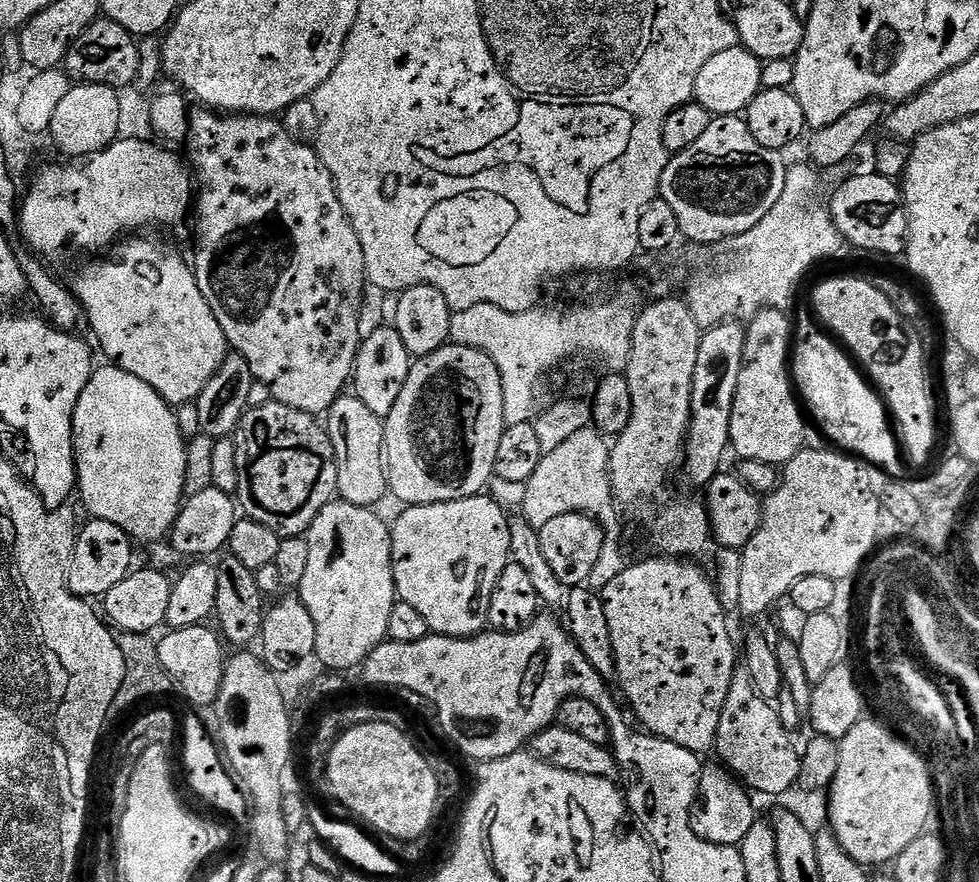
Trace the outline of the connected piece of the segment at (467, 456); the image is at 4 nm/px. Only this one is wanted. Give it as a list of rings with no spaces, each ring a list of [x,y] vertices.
[[[449,342],[443,348],[434,350],[430,354],[419,357],[413,363],[410,374],[402,386],[402,394],[398,394],[398,402],[388,411],[384,420],[384,451],[388,466],[388,486],[391,495],[405,500],[405,505],[433,504],[434,502],[448,502],[467,496],[475,496],[483,493],[488,484],[488,479],[493,479],[496,471],[496,459],[498,458],[498,446],[502,442],[502,434],[506,427],[504,418],[504,382],[500,377],[500,370],[492,357],[478,348],[471,348],[465,344]]]

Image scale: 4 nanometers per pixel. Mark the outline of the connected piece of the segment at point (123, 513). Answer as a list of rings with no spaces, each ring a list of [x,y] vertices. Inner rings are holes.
[[[105,363],[105,368],[97,367],[93,371],[91,378],[86,382],[86,390],[78,398],[78,406],[74,410],[72,419],[72,437],[76,447],[76,478],[78,481],[78,496],[84,499],[84,508],[89,513],[89,517],[97,520],[112,520],[116,524],[121,524],[125,532],[132,537],[133,541],[140,540],[160,540],[169,535],[178,518],[181,507],[186,499],[184,483],[187,480],[187,441],[184,438],[175,409],[161,397],[159,391],[150,384],[127,371],[125,368],[117,366],[115,363]]]

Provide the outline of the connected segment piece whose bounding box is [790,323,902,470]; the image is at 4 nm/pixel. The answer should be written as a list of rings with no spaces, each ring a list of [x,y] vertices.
[[[804,324],[801,328],[799,325],[795,329],[794,347],[790,353],[790,371],[799,399],[806,405],[810,416],[812,411],[813,418],[820,423],[821,430],[833,440],[831,443],[837,449],[881,470],[898,467],[902,448],[898,443],[897,433],[890,423],[890,413],[883,399],[878,395],[877,389],[866,379],[865,373],[854,363],[853,357],[827,331],[816,332],[817,325],[813,324]]]

